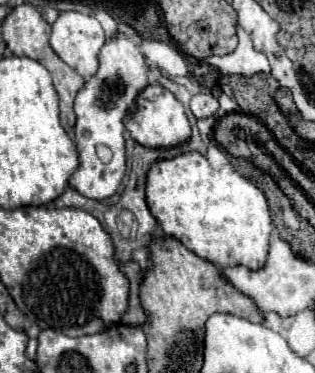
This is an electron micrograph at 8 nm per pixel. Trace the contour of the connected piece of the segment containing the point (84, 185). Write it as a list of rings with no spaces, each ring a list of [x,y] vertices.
[[[119,21],[117,31],[99,53],[97,73],[83,85],[75,97],[75,143],[79,149],[79,169],[69,185],[89,199],[103,201],[117,193],[125,175],[125,117],[135,113],[141,89],[149,85],[147,63],[141,49],[143,37],[127,23]]]

